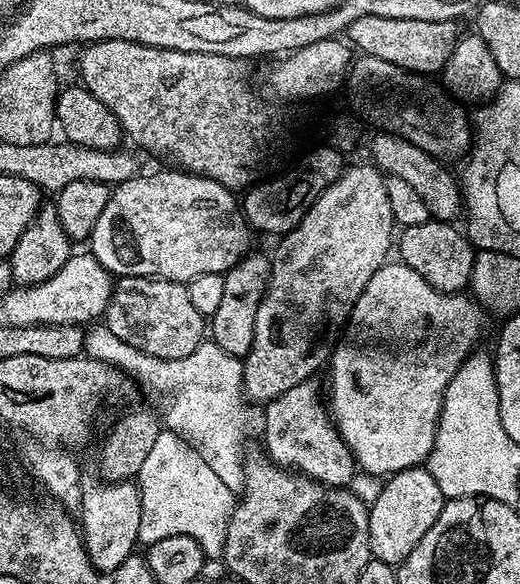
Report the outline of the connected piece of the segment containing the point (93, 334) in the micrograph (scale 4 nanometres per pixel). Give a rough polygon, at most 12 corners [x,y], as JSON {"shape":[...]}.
{"shape":[[104,325],[84,354],[161,395],[163,423],[244,488],[245,365],[203,341],[151,357]]}

